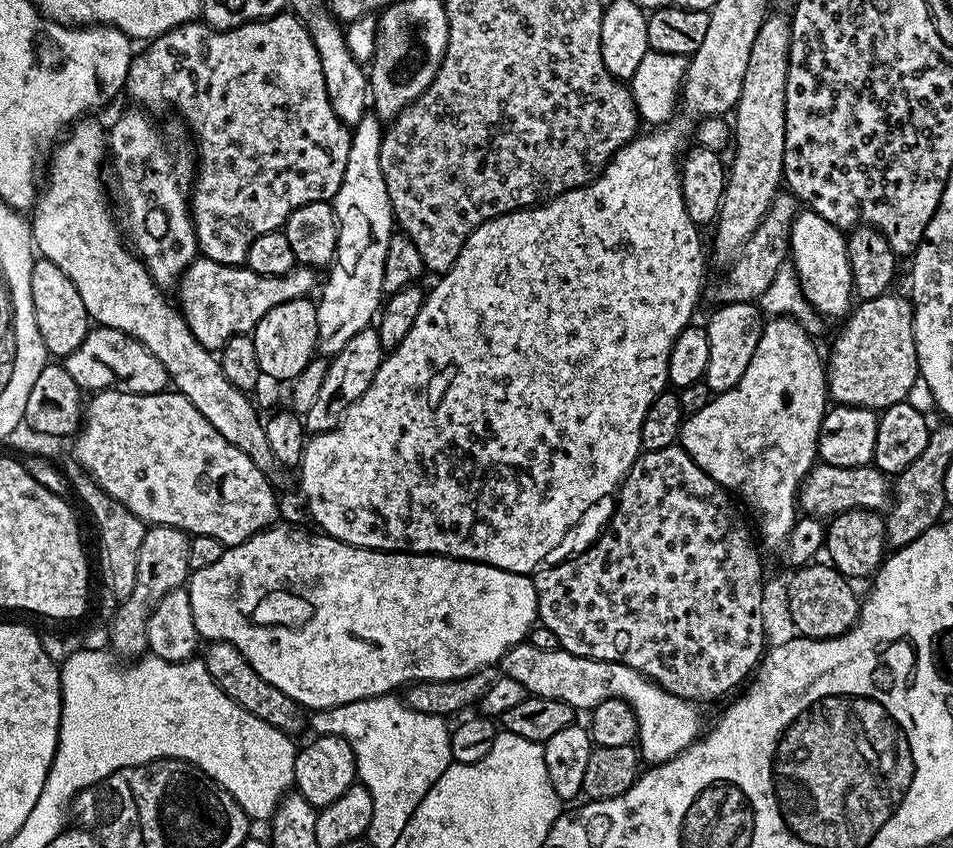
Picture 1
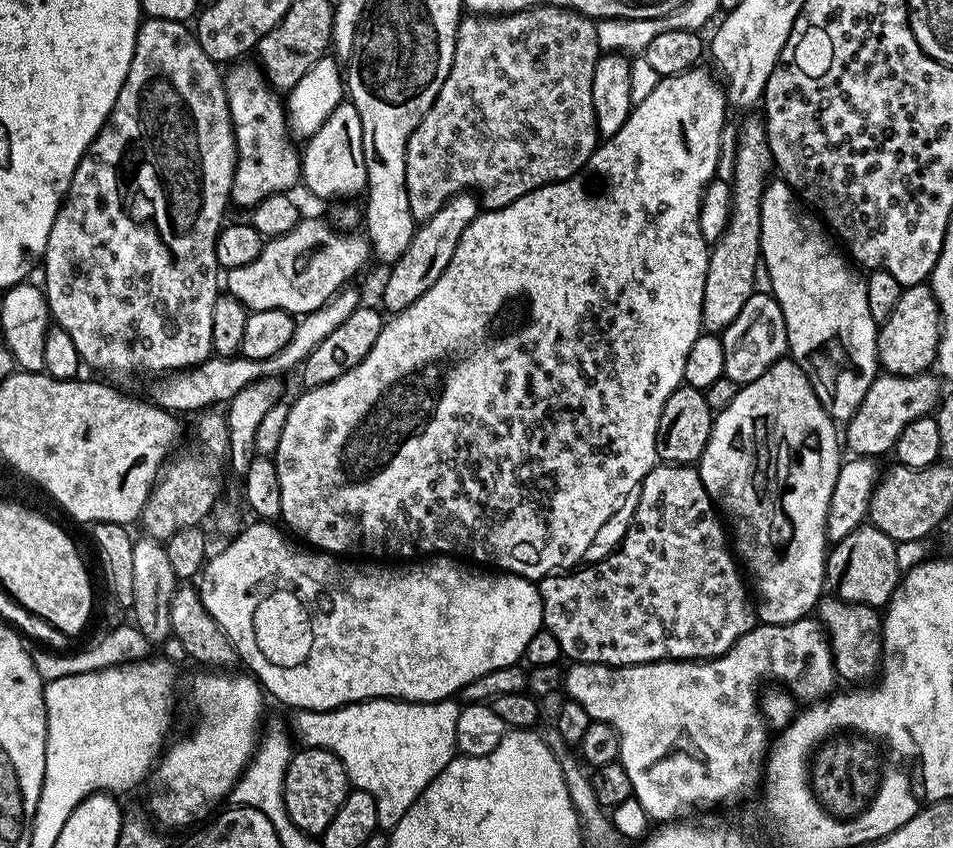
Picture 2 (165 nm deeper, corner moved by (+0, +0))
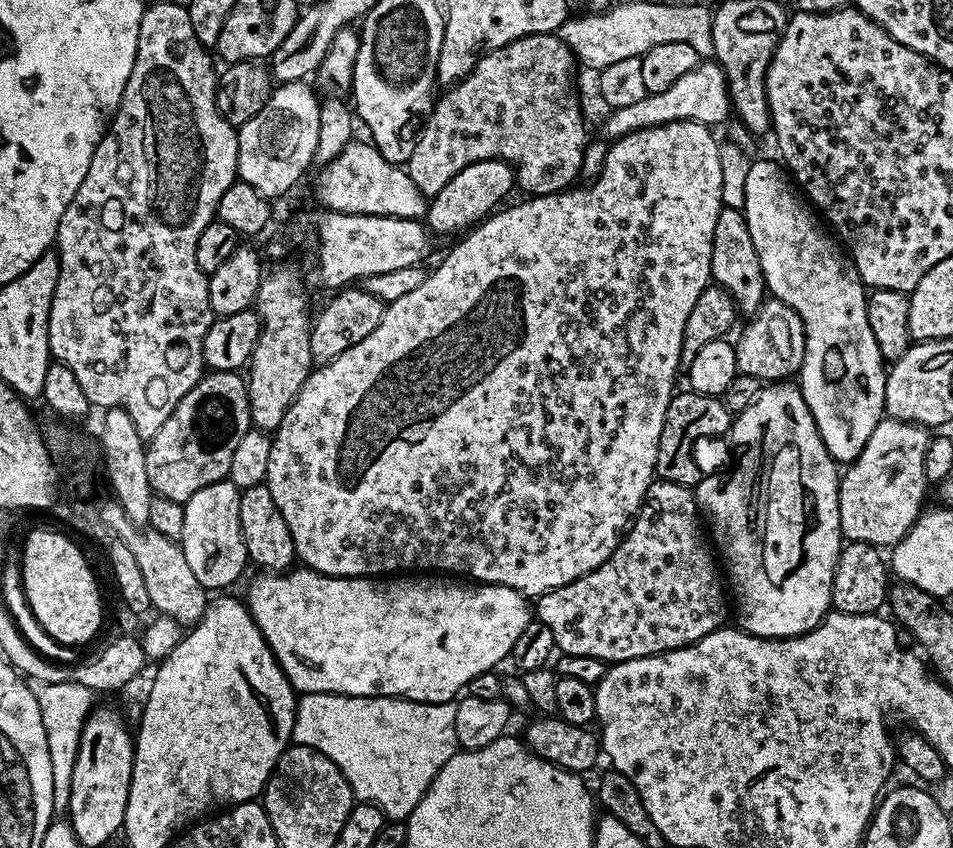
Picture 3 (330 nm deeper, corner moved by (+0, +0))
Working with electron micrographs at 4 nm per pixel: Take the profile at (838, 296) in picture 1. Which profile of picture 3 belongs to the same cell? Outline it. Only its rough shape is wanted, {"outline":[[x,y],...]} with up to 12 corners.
{"outline":[[773,160],[742,211],[804,327],[798,387],[833,460],[885,415],[866,286]]}

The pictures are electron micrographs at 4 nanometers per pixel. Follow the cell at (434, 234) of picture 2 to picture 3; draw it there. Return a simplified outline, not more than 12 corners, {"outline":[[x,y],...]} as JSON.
{"outline":[[504,160],[474,162],[431,197],[438,236],[483,221],[511,188]]}

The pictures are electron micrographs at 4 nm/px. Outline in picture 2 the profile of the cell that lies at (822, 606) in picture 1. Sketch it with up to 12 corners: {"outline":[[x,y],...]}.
{"outline":[[825,595],[814,612],[837,677],[871,681],[884,651],[881,613]]}

